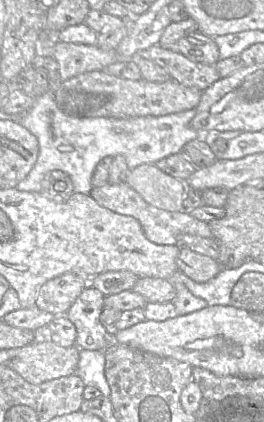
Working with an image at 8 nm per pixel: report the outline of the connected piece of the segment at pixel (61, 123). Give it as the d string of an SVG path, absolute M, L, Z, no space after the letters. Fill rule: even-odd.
M48 78L48 81L49 81L48 90L40 97L34 98L35 102L34 102L33 107L27 113L25 113L21 119L21 125L23 127L25 127L28 131L30 131L37 138L38 143L39 143L39 154L38 154L37 161L36 161L35 165L33 166L33 168L31 169L31 171L29 172L29 174L21 182L18 183L16 188L20 191L41 193L42 192L41 181L42 181L44 175L47 172L52 171L52 170L60 170L60 171L65 172L70 177L70 179L73 183L75 193L89 195L91 189L93 188L91 181L92 181L92 176L93 176L94 170L95 170L97 164L104 157L107 157L107 156L115 157L117 155L122 155L125 157L127 167L129 168L129 170L132 170L132 169L138 167L139 165L155 164L159 160L161 160L169 155L180 153L182 151L183 147L187 143L189 143L192 140L195 140L197 138L202 137L202 135L198 131L196 131L194 128L192 128L192 126L191 126L191 121L196 114L195 109L190 109L190 110L186 110L186 111L172 113L172 114L168 114L168 115L164 115L164 116L144 116L144 117L132 117L132 118L126 118L126 119L115 119L115 118L104 118L104 117L76 118L76 117L67 116L62 111L60 111L58 109L58 107L55 103L55 100L54 100L54 92L57 89L59 83L61 82L60 78ZM61 145L71 145L73 147L73 149L70 152L67 152L67 151L60 152L59 147Z

